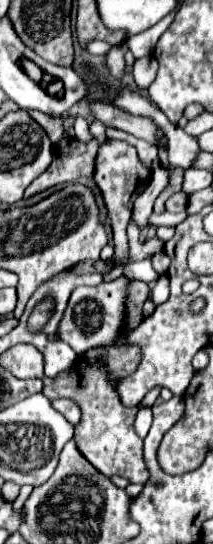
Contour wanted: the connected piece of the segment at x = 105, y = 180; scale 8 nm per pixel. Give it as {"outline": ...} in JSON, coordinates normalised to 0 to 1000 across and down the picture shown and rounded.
{"outline":[[[498,257],[451,287],[451,316],[441,316],[441,331],[460,338],[460,346],[479,349],[507,393],[516,393],[516,408],[526,408],[526,426],[535,426],[535,456],[545,467],[512,480],[479,476],[455,480],[399,478],[366,483],[347,496],[366,500],[498,500],[526,496],[535,489],[554,489],[563,482],[601,478],[601,438],[592,438],[592,415],[610,408],[610,393],[620,393],[620,371],[638,368],[638,360],[676,349],[676,342],[704,331],[704,313],[685,301],[657,298],[648,279],[629,268],[610,268],[601,261],[563,261],[563,257]]]}

